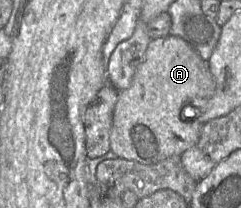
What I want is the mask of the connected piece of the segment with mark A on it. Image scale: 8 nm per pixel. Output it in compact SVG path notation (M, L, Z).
M173 35L152 39L130 87L118 91L110 131L110 151L118 158L142 164L154 164L174 155L182 155L198 142L204 125L195 117L186 121L183 118L183 107L192 100L207 100L214 95L215 90L216 83L209 70L208 61L203 60L188 42Z

